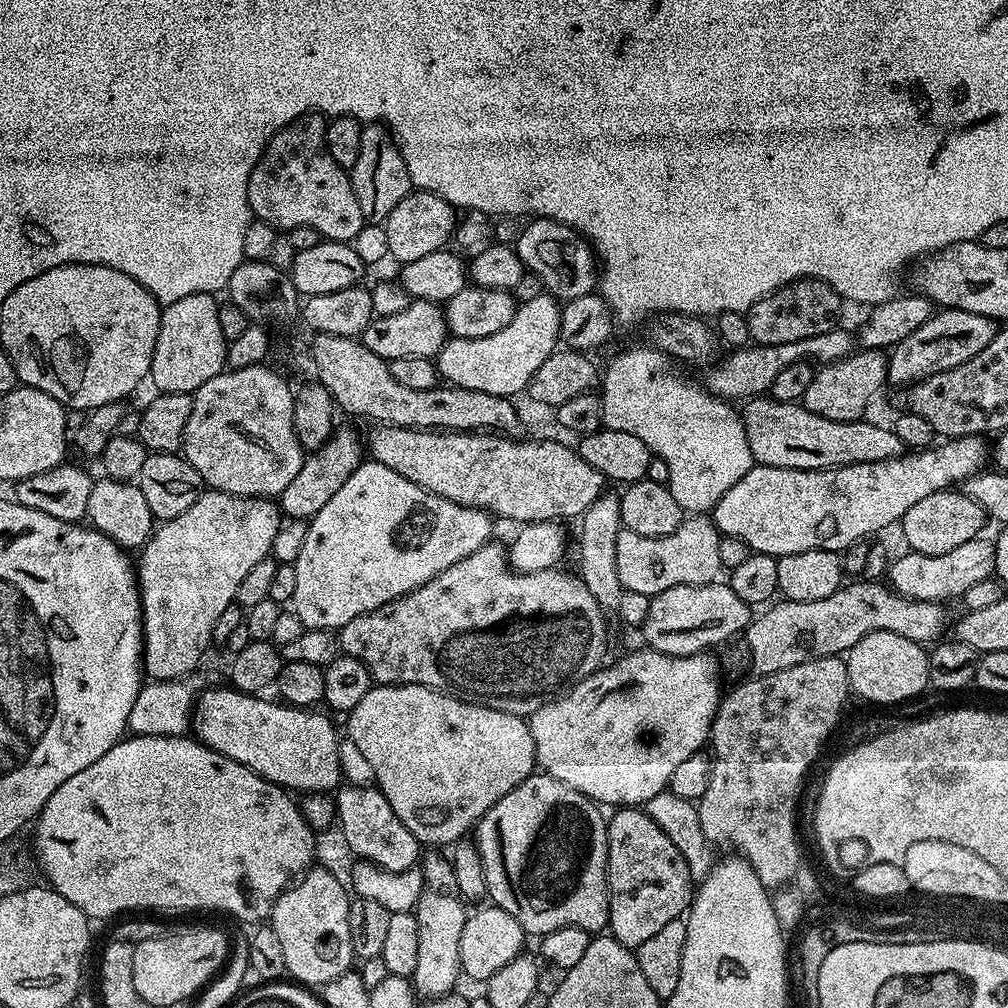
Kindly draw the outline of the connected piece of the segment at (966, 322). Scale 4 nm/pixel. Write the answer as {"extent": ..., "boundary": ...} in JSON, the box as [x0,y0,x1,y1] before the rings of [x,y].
{"extent":[887,308,997,386],"boundary":[[[946,308],[933,311],[932,317],[922,322],[914,334],[902,338],[902,342],[898,342],[887,353],[887,383],[911,386],[934,374],[954,370],[954,366],[962,366],[962,362],[970,362],[970,358],[982,354],[982,350],[994,342],[997,331],[997,321],[982,314],[970,314],[970,310]]]}

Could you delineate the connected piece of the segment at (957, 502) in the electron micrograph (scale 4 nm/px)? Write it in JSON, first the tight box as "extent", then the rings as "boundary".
{"extent":[899,490,986,554],"boundary":[[[941,490],[930,494],[930,498],[922,498],[922,502],[910,506],[900,521],[899,531],[904,531],[907,547],[922,554],[946,554],[954,550],[954,546],[962,546],[962,542],[970,542],[981,535],[986,514],[974,498],[970,498],[963,490]]]}

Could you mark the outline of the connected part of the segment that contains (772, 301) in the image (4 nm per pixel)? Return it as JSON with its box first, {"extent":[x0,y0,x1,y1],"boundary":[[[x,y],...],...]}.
{"extent":[748,280,842,345],"boundary":[[[795,280],[787,284],[785,288],[779,288],[766,298],[754,302],[754,306],[748,309],[748,329],[750,341],[753,345],[781,344],[782,342],[798,342],[806,338],[814,338],[818,334],[826,334],[830,329],[837,327],[840,316],[840,304],[842,298],[826,282],[821,280]]]}

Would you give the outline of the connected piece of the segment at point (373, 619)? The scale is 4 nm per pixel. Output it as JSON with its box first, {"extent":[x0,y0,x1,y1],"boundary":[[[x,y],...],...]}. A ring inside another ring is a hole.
{"extent":[338,542,608,717],"boundary":[[[489,542],[482,545],[474,554],[462,558],[462,562],[454,562],[442,574],[438,574],[430,582],[418,586],[412,592],[407,592],[405,596],[394,598],[378,610],[370,610],[351,622],[346,622],[338,630],[338,648],[345,656],[358,658],[370,670],[373,681],[376,684],[417,684],[443,690],[451,695],[459,696],[465,700],[471,700],[474,704],[484,704],[494,710],[509,712],[515,716],[531,717],[544,704],[549,704],[557,696],[563,696],[572,689],[578,682],[582,682],[587,676],[597,671],[605,663],[604,651],[608,648],[608,624],[604,621],[606,616],[605,609],[601,608],[600,603],[586,590],[584,581],[579,575],[572,574],[567,576],[566,573],[560,572],[559,567],[546,568],[542,572],[517,572],[513,570],[508,563],[508,553],[505,545]]]}

